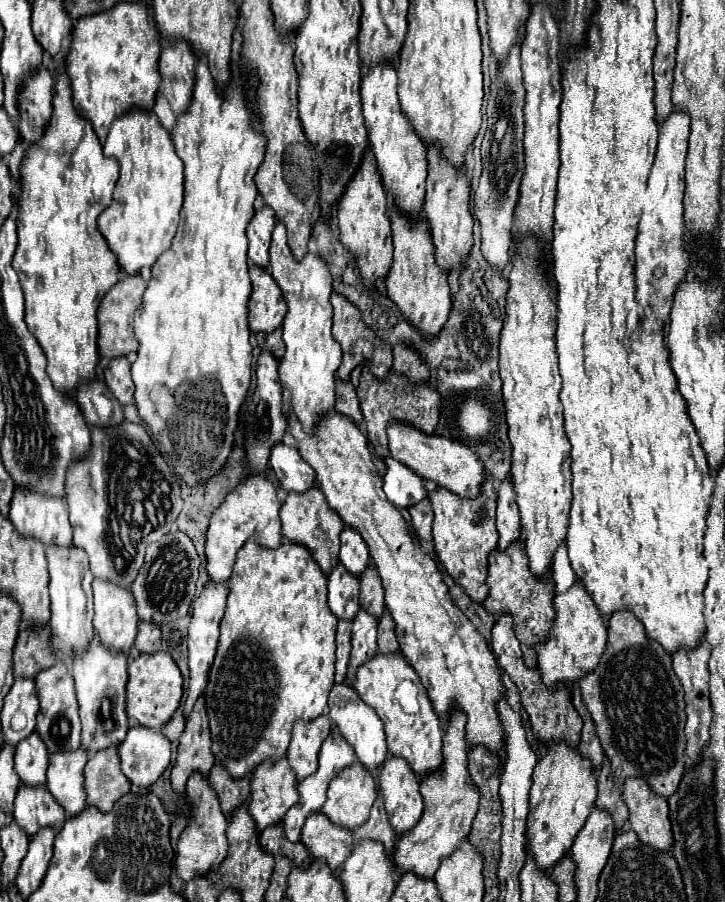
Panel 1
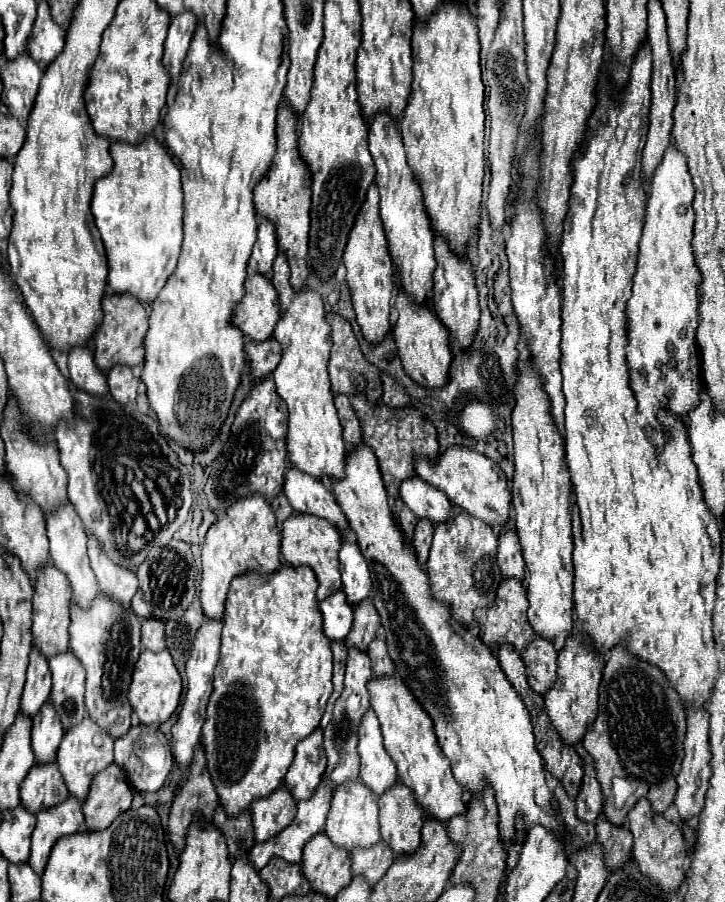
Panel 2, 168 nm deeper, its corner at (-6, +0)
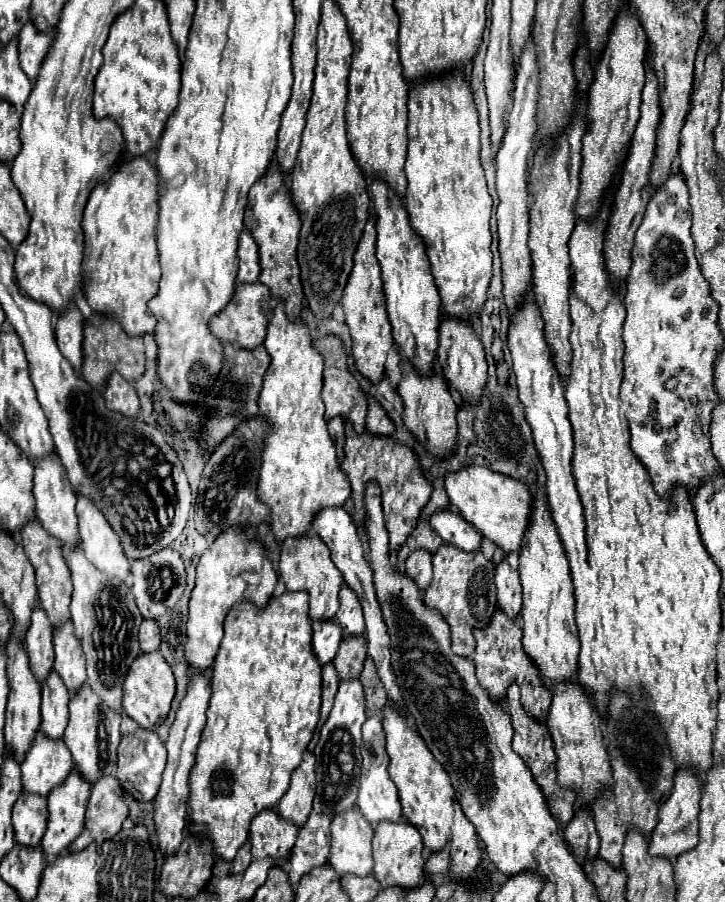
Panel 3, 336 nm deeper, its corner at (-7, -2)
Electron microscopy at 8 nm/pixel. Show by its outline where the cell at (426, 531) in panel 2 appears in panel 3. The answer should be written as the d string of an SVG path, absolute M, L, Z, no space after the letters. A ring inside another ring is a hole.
M418 550L418 552L412 552L406 560L406 576L410 576L418 590L424 592L428 588L428 584L432 582L432 562L430 562L430 554L426 550Z

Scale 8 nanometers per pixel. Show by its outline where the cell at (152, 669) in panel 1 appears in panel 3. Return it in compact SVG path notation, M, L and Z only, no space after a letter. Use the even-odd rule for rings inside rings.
M148 652L148 654L140 654L128 668L124 686L122 686L124 694L122 694L122 708L124 714L130 716L132 720L136 720L142 728L152 730L158 724L162 724L168 716L170 710L170 702L174 698L174 676L170 666L166 664L166 660L162 658L160 652Z

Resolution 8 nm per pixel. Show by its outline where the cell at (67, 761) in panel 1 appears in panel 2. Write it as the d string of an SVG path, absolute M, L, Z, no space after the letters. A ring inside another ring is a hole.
M85 718L79 726L65 732L65 736L59 744L59 750L57 750L57 766L59 766L59 772L65 780L65 786L67 786L69 794L81 802L85 802L85 798L87 798L89 784L91 784L93 776L101 768L109 766L111 762L113 762L113 740L105 730L95 726L89 718Z

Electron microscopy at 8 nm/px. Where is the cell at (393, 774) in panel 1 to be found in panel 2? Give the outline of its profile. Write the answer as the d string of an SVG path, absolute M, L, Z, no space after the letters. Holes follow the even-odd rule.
M399 780L387 794L379 796L379 822L381 838L393 848L397 856L409 854L421 842L423 808L415 802L413 790Z

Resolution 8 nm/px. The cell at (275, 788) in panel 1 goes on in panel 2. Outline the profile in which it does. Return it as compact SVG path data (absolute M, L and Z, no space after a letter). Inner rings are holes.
M279 786L275 794L269 794L267 798L259 798L251 804L251 816L253 816L253 830L255 840L265 842L279 834L285 826L289 826L295 818L297 804L287 790L287 786Z

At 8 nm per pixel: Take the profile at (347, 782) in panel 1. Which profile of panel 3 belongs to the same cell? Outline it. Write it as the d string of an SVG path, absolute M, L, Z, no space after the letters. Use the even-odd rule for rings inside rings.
M350 808L344 814L338 814L332 820L332 846L330 846L330 858L328 864L340 874L354 874L354 876L368 876L372 872L372 826L362 818L358 808Z

